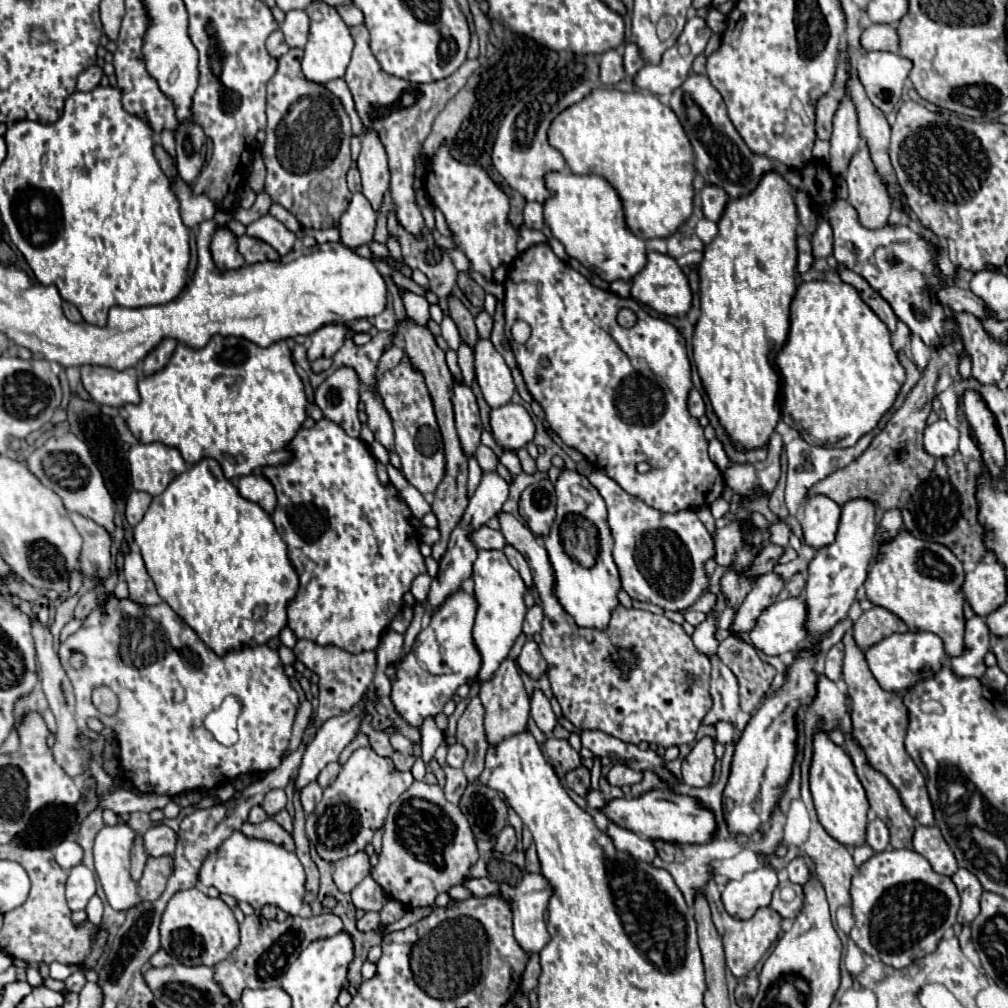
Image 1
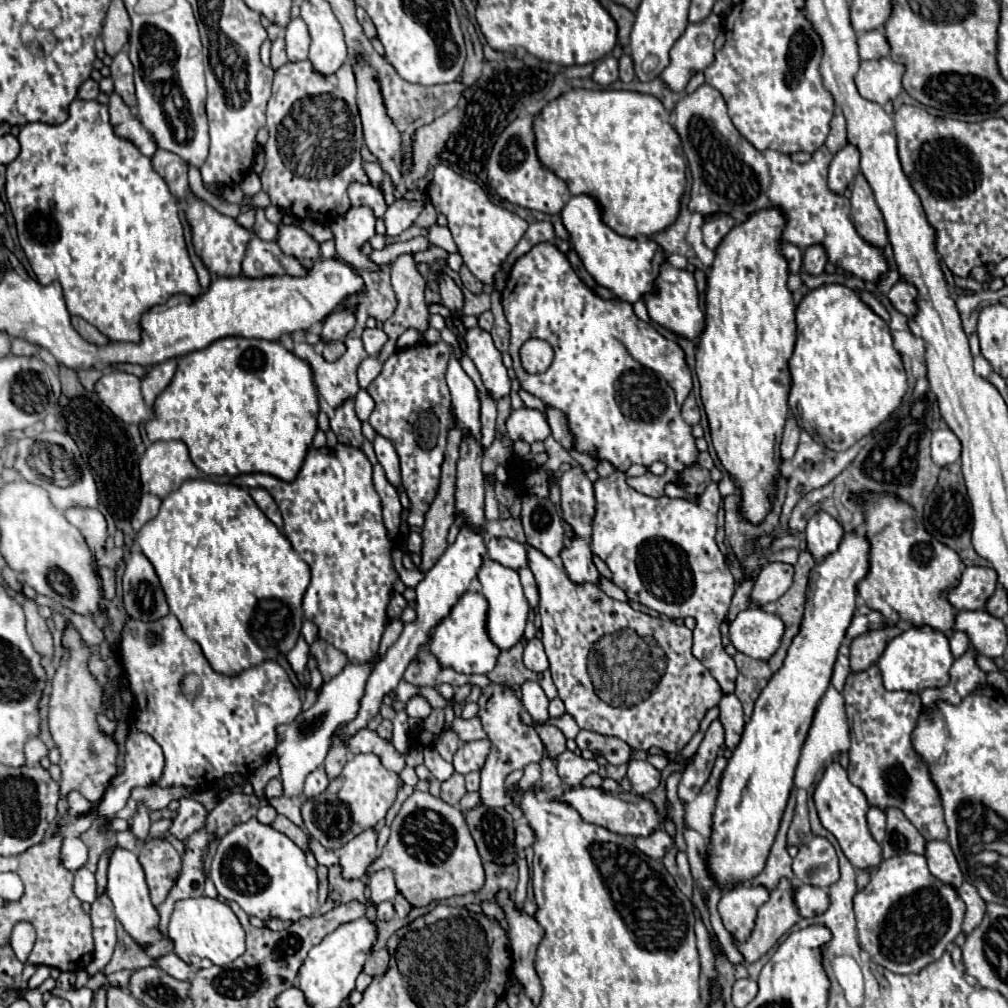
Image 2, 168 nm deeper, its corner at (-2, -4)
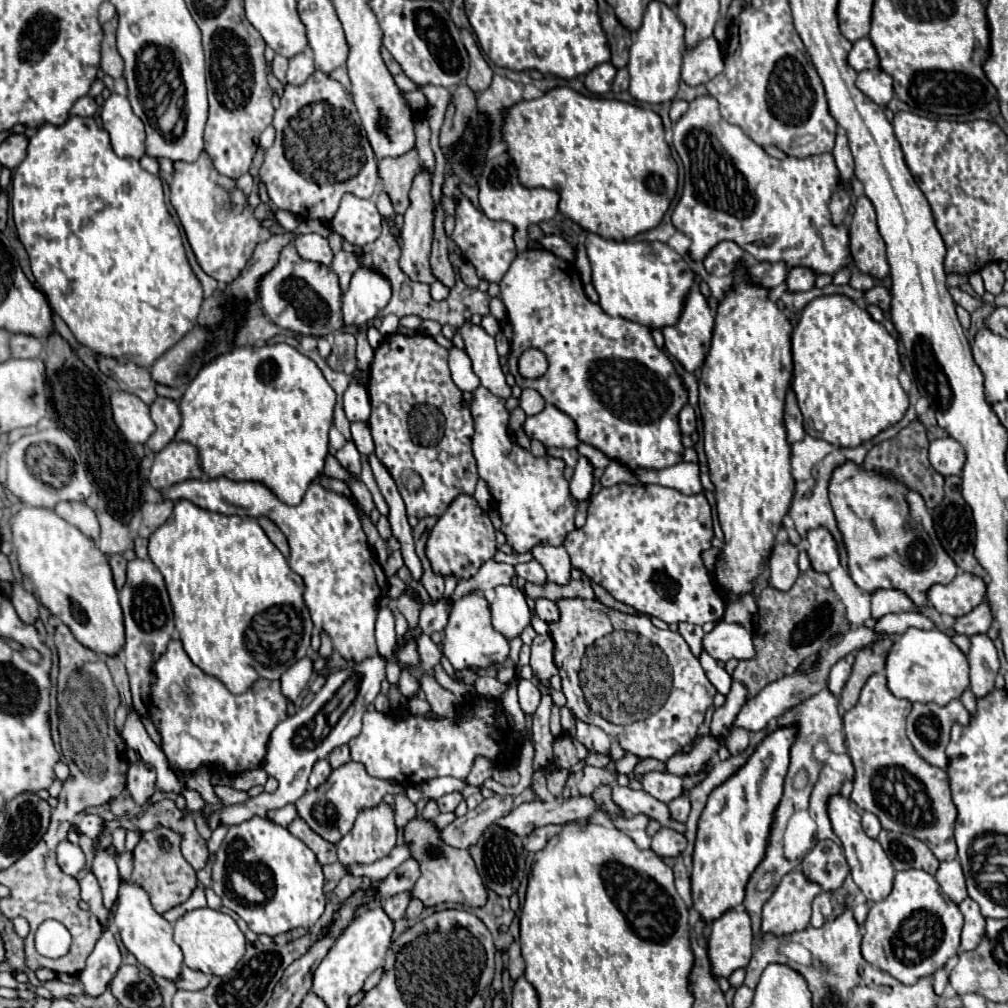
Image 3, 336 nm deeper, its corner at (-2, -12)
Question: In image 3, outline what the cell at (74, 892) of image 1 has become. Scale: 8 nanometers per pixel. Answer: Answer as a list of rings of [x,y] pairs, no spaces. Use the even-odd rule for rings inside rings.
[[[85,871],[81,877],[79,877],[79,885],[81,885],[81,899],[89,905],[89,911],[101,921],[105,923],[107,921],[107,911],[103,907],[103,901],[101,901],[101,889],[99,889],[99,883],[95,879],[95,875],[91,871]]]

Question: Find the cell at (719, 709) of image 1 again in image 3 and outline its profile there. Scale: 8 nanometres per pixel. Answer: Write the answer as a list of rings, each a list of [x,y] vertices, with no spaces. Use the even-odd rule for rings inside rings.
[[[737,725],[731,727],[727,739],[725,739],[725,747],[731,751],[731,755],[737,755],[741,751],[745,751],[749,745],[749,733],[747,729],[739,729]]]

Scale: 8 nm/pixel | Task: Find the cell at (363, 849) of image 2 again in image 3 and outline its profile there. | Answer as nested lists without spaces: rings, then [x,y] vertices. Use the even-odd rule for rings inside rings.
[[[381,803],[375,809],[361,811],[355,827],[337,843],[339,863],[373,863],[395,847],[397,829],[393,811]]]

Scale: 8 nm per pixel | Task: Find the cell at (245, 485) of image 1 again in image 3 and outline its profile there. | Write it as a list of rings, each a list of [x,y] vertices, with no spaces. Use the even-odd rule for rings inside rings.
[[[259,517],[257,521],[259,521],[259,525],[263,527],[263,531],[267,533],[267,537],[271,539],[271,543],[287,557],[287,555],[289,555],[289,545],[287,545],[287,539],[285,539],[283,531],[281,531],[271,519],[267,519],[267,517]]]

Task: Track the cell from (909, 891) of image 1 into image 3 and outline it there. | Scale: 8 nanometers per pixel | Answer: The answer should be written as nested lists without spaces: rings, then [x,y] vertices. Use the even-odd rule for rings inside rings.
[[[907,869],[895,873],[889,897],[869,907],[863,929],[861,955],[865,961],[901,983],[913,985],[917,979],[935,973],[947,963],[947,959],[957,955],[963,915],[957,903],[943,895],[933,875],[921,869]]]

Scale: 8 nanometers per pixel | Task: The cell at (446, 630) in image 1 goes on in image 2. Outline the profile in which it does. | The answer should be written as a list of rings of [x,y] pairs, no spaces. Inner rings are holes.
[[[465,591],[451,607],[451,613],[435,627],[429,649],[437,655],[443,667],[453,667],[457,673],[489,673],[493,671],[499,647],[487,635],[487,599],[481,593]]]

